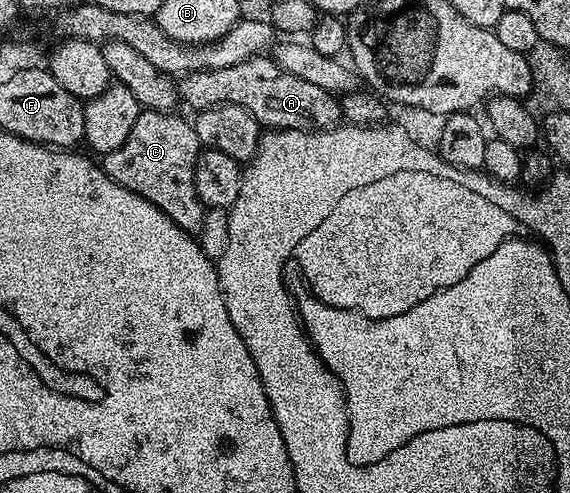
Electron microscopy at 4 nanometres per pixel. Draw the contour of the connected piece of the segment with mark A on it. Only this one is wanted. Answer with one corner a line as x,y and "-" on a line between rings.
267,56
247,58
241,64
229,64
227,68
212,70
195,70
192,74
182,75
178,79
177,89
180,99
192,106
192,111
207,110
211,106
223,106
226,102
245,108
259,121
260,127
271,130
329,130
340,125
343,108
340,99
330,94
325,88
317,88
317,84
309,84
309,80
301,80
301,76
293,76
285,72
275,61

